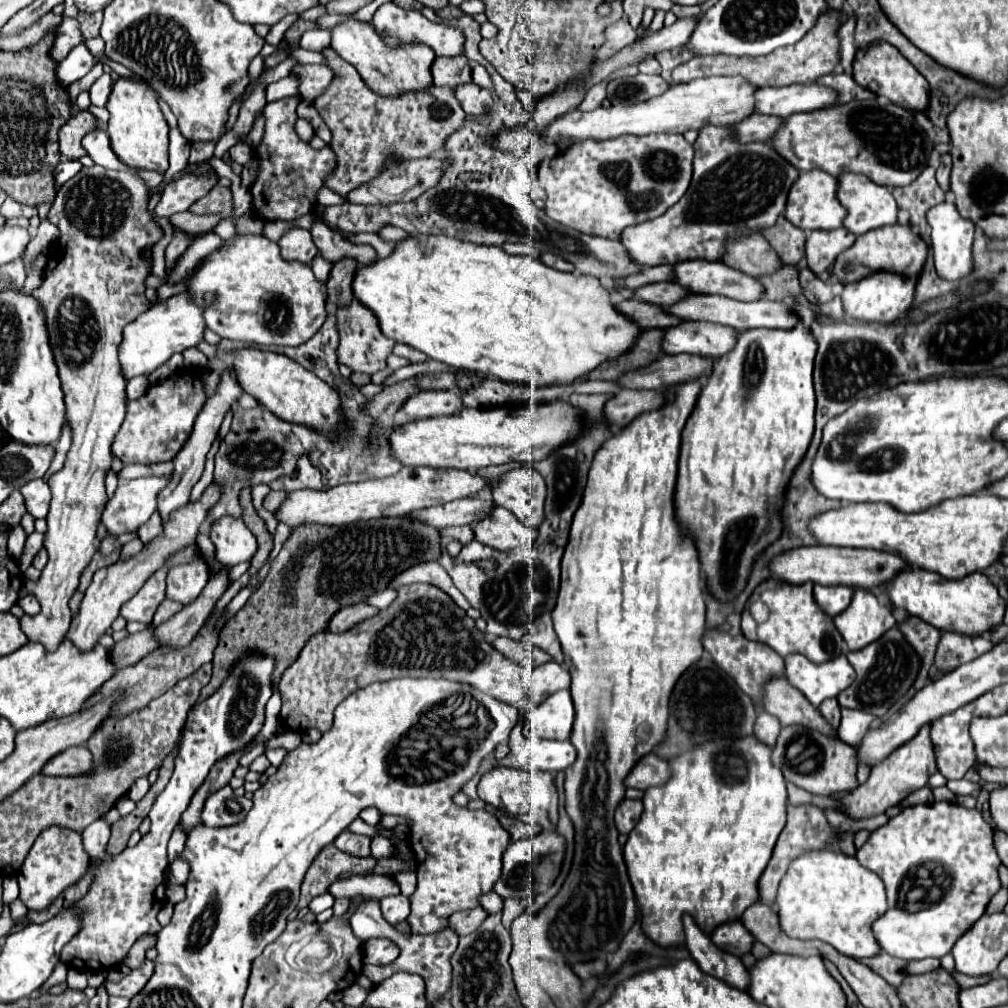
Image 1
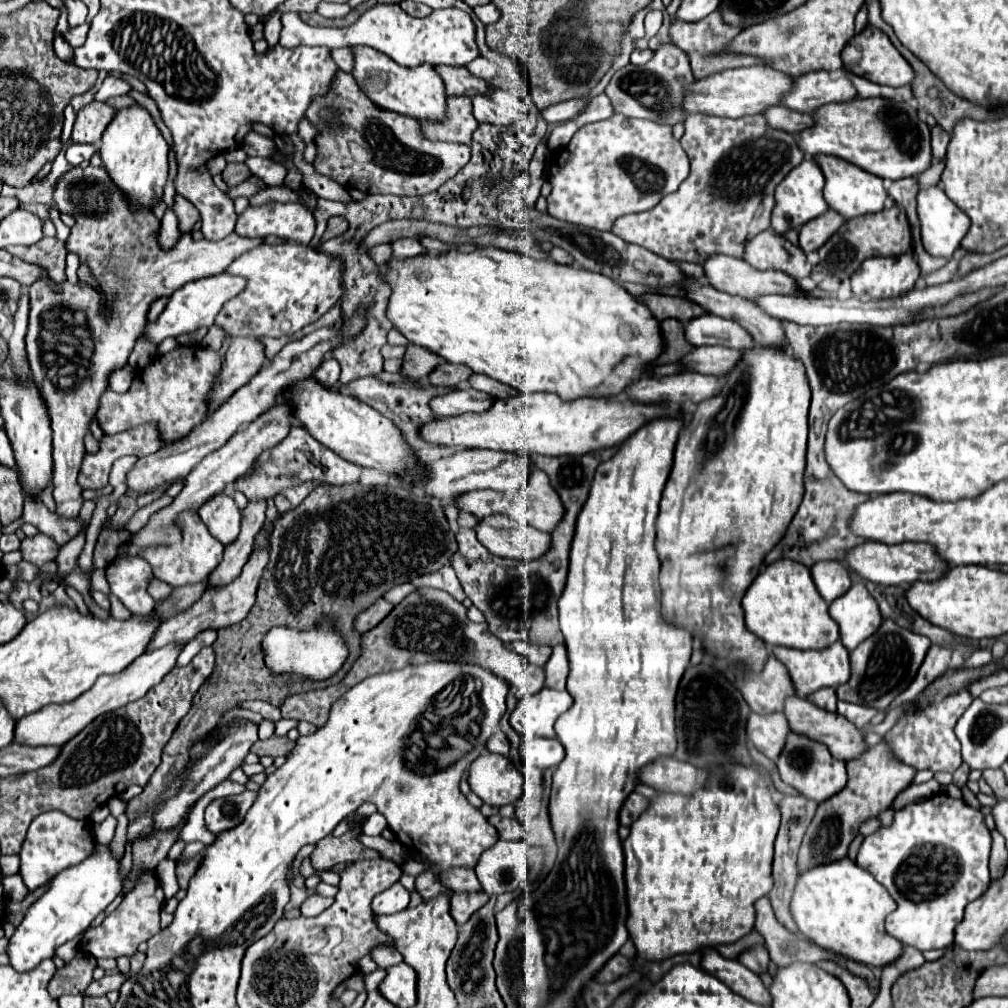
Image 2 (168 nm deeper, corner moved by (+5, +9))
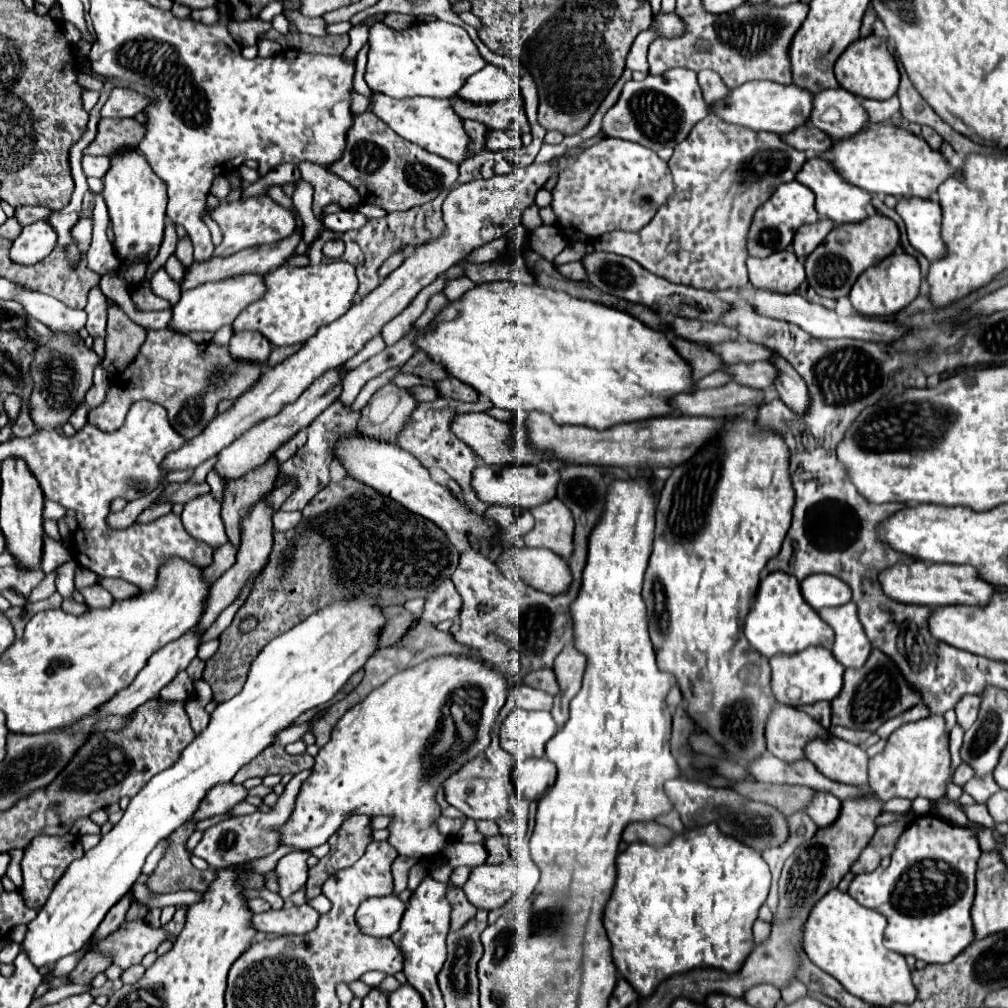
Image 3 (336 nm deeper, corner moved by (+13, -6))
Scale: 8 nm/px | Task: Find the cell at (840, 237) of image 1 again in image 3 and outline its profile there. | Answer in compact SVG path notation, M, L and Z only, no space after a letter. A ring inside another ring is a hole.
M819 218L815 224L805 224L805 226L801 226L801 228L795 232L795 238L793 238L793 248L795 248L797 258L809 256L809 254L823 242L823 238L831 232L833 226L835 226L835 224L833 224L833 220L829 220L829 218Z

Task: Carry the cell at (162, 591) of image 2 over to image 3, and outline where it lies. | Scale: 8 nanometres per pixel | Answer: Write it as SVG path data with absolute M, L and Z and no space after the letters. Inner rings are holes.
M103 578L103 580L99 580L99 584L107 590L107 592L111 592L111 596L113 598L131 598L133 594L137 594L137 590L139 588L135 588L133 584L129 584L129 582L125 582L125 580L117 580L117 578Z

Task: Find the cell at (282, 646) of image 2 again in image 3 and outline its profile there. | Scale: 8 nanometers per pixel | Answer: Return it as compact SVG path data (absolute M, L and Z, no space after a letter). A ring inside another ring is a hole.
M357 596L349 600L335 600L309 618L305 618L301 624L291 628L289 632L277 636L271 640L253 660L249 678L241 690L241 694L233 696L231 700L219 704L213 714L209 726L197 734L197 738L181 752L179 760L169 766L167 770L155 774L129 802L123 818L111 828L109 834L103 834L101 842L85 852L79 860L75 860L67 872L61 876L61 880L55 884L49 900L43 904L41 912L33 922L29 922L27 936L23 940L23 948L27 950L31 962L35 966L51 966L59 958L69 956L73 952L79 952L83 944L91 938L91 934L97 930L105 914L129 892L133 882L139 878L141 868L145 864L145 858L149 852L173 832L173 828L179 828L185 824L199 808L203 796L217 784L229 782L245 764L249 764L255 756L259 756L265 748L269 748L277 734L285 728L289 728L303 712L321 706L329 702L339 688L355 674L359 672L365 662L377 652L377 636L387 624L387 616L383 614L383 608L379 602L371 596Z

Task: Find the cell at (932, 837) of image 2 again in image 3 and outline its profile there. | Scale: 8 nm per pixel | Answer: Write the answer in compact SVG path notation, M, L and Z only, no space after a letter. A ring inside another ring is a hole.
M931 814L919 816L899 838L889 868L855 876L849 896L887 918L887 948L905 956L911 954L927 964L951 962L975 938L969 912L979 856L979 842L969 828L953 826Z

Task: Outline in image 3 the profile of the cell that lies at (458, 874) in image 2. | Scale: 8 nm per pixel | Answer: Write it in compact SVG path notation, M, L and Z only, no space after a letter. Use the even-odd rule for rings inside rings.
M459 866L459 868L455 868L453 874L451 874L449 884L453 884L453 886L463 886L465 880L467 880L467 876L469 876L469 872L471 872L469 866Z

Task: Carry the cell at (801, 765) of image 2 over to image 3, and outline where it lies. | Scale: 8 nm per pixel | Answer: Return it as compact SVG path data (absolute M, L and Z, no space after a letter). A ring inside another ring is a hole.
M817 792L815 798L813 798L813 802L807 806L805 812L813 818L813 822L815 822L819 828L827 828L827 826L831 826L831 824L839 818L841 802L839 802L835 796Z

